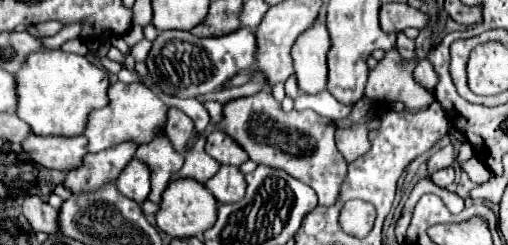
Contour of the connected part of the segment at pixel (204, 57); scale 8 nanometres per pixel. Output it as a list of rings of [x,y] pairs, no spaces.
[[[246,28],[220,38],[198,38],[190,32],[168,30],[160,32],[152,44],[148,54],[148,76],[170,96],[194,98],[220,90],[234,74],[254,68],[256,50],[256,34]]]

